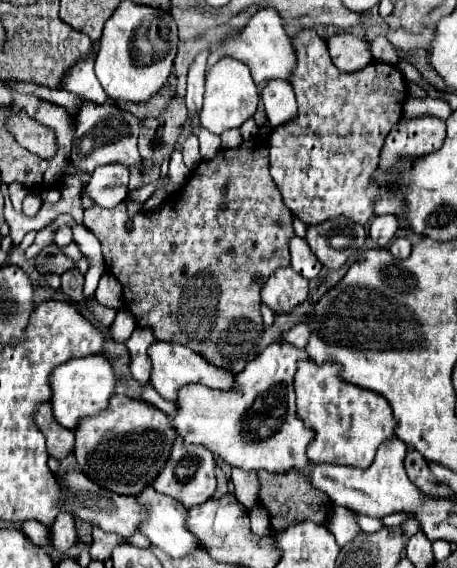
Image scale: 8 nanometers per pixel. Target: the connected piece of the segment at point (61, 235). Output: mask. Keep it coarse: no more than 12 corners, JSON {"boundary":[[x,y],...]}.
{"boundary":[[62,225],[54,243],[64,247],[72,243],[72,227]]}

